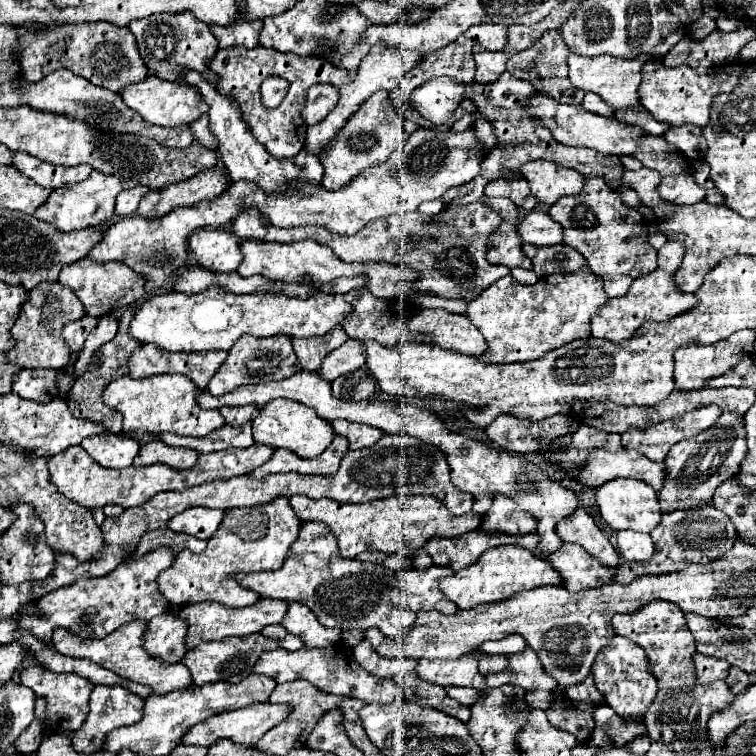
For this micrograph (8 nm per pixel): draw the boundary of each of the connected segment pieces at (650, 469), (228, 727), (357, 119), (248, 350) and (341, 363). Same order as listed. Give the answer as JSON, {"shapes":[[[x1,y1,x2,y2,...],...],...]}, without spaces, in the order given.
{"shapes":[[[592,449,588,451,588,459,582,463,582,467,572,467,566,473,570,473,574,479,592,489,610,479,630,477,644,481,656,491,660,491,666,467,664,463,650,461,640,451,620,449,616,453,610,453,606,449]],[[254,703,254,705,248,705,244,709,236,709,236,711,226,711,226,713,218,713,198,725,194,725,184,737,182,737,182,743,184,745,202,745,202,747,208,747,210,743,214,743,216,739,222,739,222,737,228,737,236,743,246,743,246,745,256,745,258,739,272,727,280,725,282,721,286,721,286,717,290,715,292,707,290,703]],[[378,91,378,93,370,95,362,103,362,107,342,127,334,145,330,145,328,151,324,151,324,157,320,159,322,167,324,167,322,185,328,191,336,191,336,189,348,185,364,169,384,163,392,151,400,149,406,143,406,137,408,135,404,133,404,117,390,103,388,91]],[[242,335,234,347,228,351,228,359,222,363,222,367,214,373,214,377,208,383,208,391,212,395,224,395,232,389,248,383,270,383,278,379,286,379,290,375,296,375,302,371,302,365,298,363,290,337,278,335,278,337,252,337]],[[348,339,344,345,340,345,330,355,324,357,324,361,318,369,318,375,322,375,322,379,332,383,336,377,360,369,364,365,364,357,366,357,366,353,364,353,362,343]]]}

